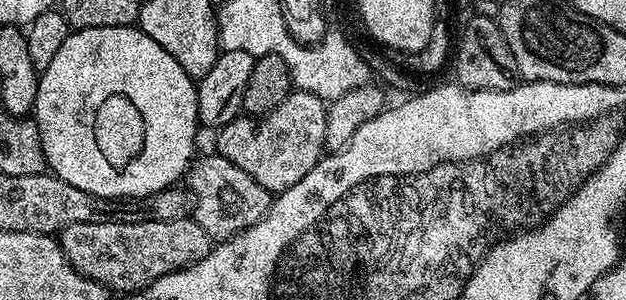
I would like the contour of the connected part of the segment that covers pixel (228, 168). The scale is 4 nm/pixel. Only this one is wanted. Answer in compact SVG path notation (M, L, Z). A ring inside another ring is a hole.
M219 153L211 154L201 154L189 167L186 186L196 198L196 223L202 225L202 229L206 229L213 240L223 241L250 229L263 215L267 215L272 208L274 195L273 192L262 189L262 185L258 185L258 181L254 181L250 173L226 161L226 157Z

